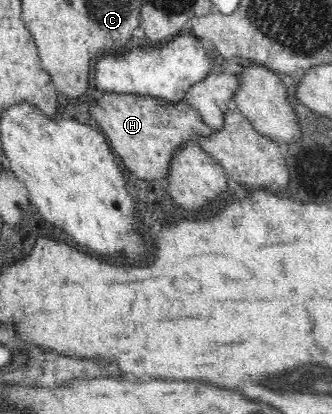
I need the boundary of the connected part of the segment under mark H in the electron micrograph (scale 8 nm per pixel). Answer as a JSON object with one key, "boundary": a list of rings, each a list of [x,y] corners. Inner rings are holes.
{"boundary":[[[104,92],[100,100],[89,107],[89,113],[131,174],[139,179],[161,180],[162,183],[169,177],[174,153],[189,143],[197,142],[199,136],[209,137],[213,132],[185,101],[170,105],[163,98]]]}

